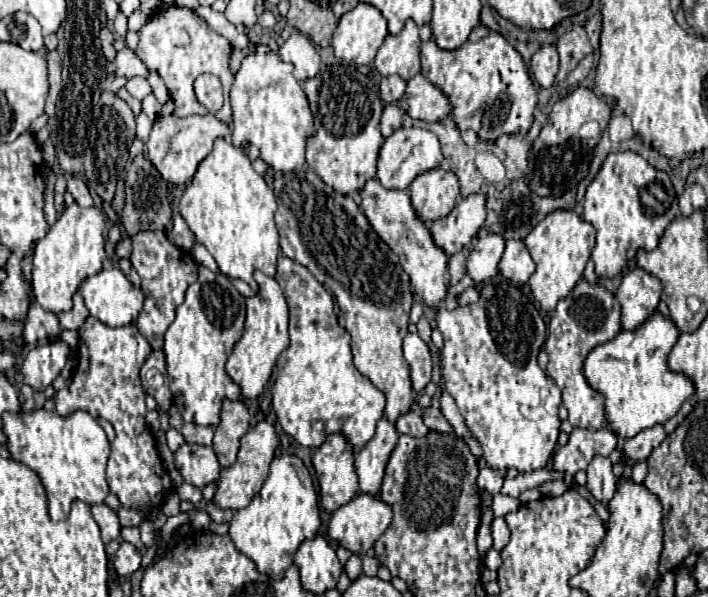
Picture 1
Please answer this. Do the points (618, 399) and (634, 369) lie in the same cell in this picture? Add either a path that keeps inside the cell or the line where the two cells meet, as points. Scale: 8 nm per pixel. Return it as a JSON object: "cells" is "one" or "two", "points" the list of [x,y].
{"cells":"one","points":[[615,398],[621,393]]}

